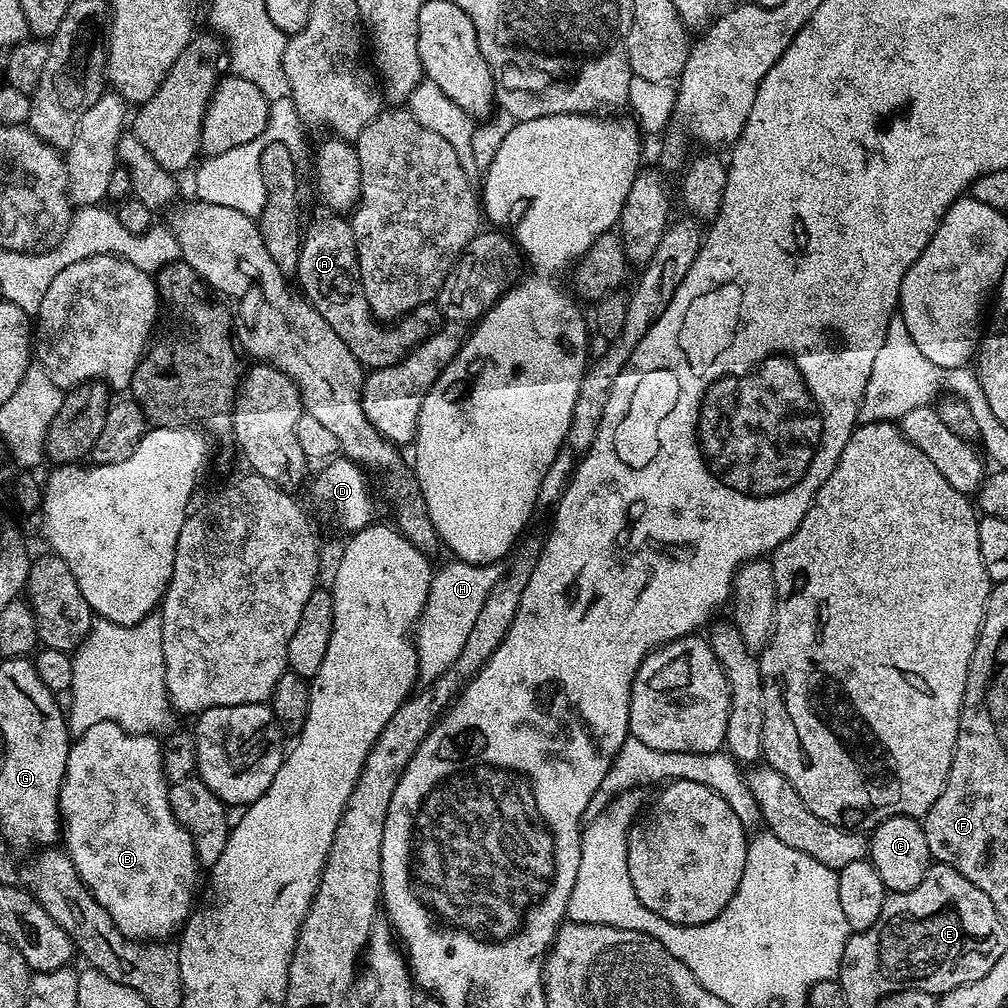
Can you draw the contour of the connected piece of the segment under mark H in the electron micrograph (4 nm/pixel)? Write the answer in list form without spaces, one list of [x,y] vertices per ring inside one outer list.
[[[453,559],[452,564],[444,564],[435,569],[432,586],[424,613],[420,615],[414,629],[416,653],[420,659],[419,679],[431,682],[438,679],[462,654],[470,630],[474,630],[474,618],[502,577],[500,564],[468,564],[464,560]]]

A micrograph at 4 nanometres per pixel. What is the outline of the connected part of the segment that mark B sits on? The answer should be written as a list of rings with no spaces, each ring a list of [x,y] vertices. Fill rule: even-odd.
[[[103,720],[98,726],[90,726],[90,730],[79,733],[71,741],[68,749],[68,761],[66,762],[66,774],[60,791],[60,818],[62,821],[62,844],[66,849],[69,858],[74,862],[82,882],[94,894],[94,898],[114,918],[114,924],[118,930],[122,930],[125,938],[139,940],[141,942],[164,942],[175,937],[188,922],[188,917],[194,911],[192,899],[196,896],[196,879],[200,876],[202,865],[196,858],[192,836],[186,828],[174,818],[174,810],[170,806],[168,797],[169,782],[164,777],[164,763],[162,762],[162,751],[152,752],[151,744],[153,737],[148,734],[129,734],[114,722]]]

